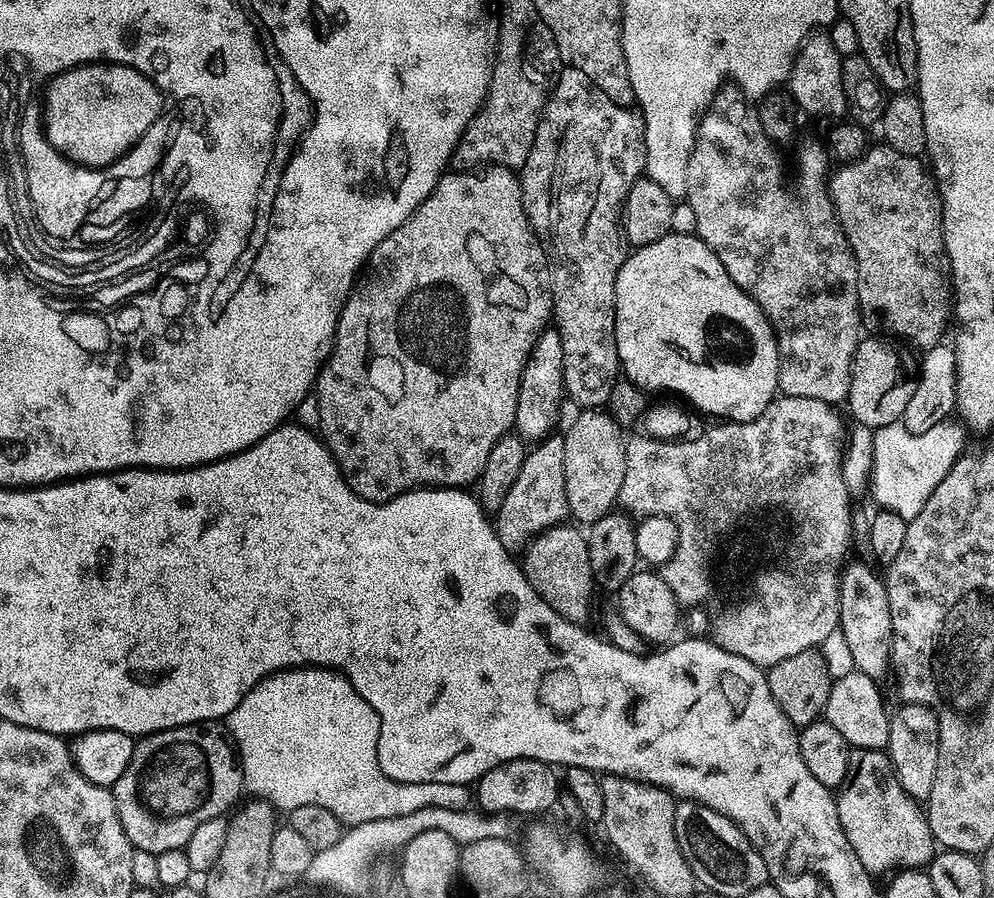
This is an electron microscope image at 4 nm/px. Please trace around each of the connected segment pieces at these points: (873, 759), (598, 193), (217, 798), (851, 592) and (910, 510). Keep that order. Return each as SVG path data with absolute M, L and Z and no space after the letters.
M852 748L846 778L835 797L838 822L842 822L850 846L867 872L892 874L897 870L920 870L931 864L934 829L928 824L925 809L902 790L887 751Z
M566 72L564 73L564 78L561 81L560 89L557 89L556 98L553 100L551 107L548 108L547 119L543 120L543 122L539 122L538 124L538 130L536 137L534 138L534 146L532 149L534 149L535 152L560 152L560 154L558 154L558 158L560 158L560 168L562 168L562 174L564 174L562 182L566 182L566 184L570 185L570 189L564 190L564 188L562 188L562 190L558 192L558 196L560 196L558 200L562 202L562 204L560 204L560 210L556 210L556 218L554 218L554 220L558 220L558 222L556 222L556 230L554 230L554 234L550 234L550 238L546 242L547 247L550 249L551 263L554 265L554 279L551 281L552 320L554 321L557 334L562 338L562 350L564 351L564 390L567 399L569 401L572 399L574 403L580 404L576 406L579 406L581 409L596 410L601 406L607 405L608 399L610 398L610 390L612 389L612 385L616 383L618 373L621 371L620 359L618 358L618 346L616 345L616 283L618 282L618 270L622 270L622 266L624 265L624 257L626 255L626 241L622 231L622 213L624 210L624 199L626 199L626 197L628 197L630 194L630 186L634 186L634 182L641 179L646 172L646 138L644 137L644 118L640 115L639 111L633 110L631 107L616 105L610 100L610 98L605 99L604 96L601 96L600 92L596 92L596 89L592 88L591 84L588 84L588 81L583 79L581 75L577 75L577 72Z
M183 724L181 728L151 732L135 741L130 766L122 770L122 778L111 787L122 830L135 851L155 854L183 849L186 842L190 842L190 834L194 834L194 829L202 826L202 822L231 813L237 807L236 799L245 791L244 773L240 771L229 737L216 728L219 727Z
M849 563L840 573L840 629L846 637L850 654L854 654L854 669L872 680L883 681L892 663L892 623L890 598L884 580L871 563Z
M944 421L923 434L906 430L900 422L873 431L874 462L870 492L879 507L892 511L907 521L918 516L935 487L942 482L942 478L962 454L966 432L961 423L953 422L955 421Z

